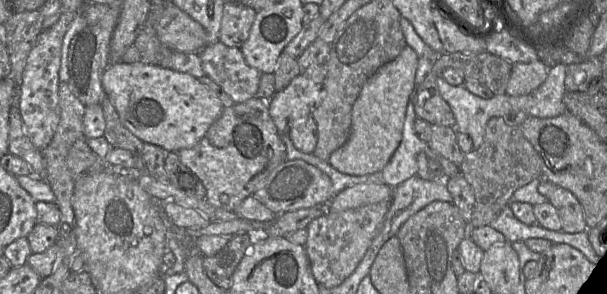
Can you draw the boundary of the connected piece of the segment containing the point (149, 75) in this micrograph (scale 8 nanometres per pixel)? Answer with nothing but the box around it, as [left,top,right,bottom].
[102,62,224,152]

